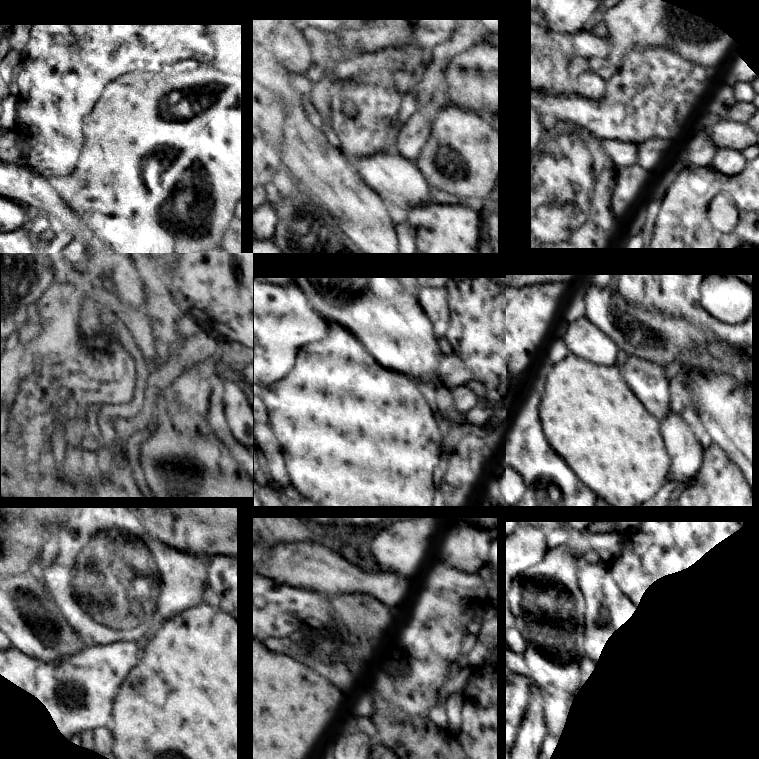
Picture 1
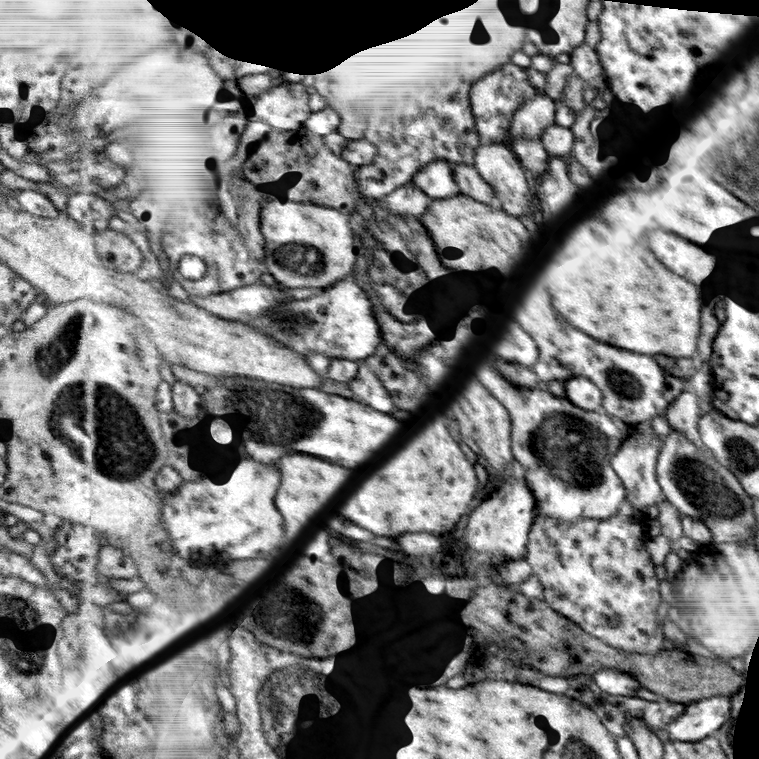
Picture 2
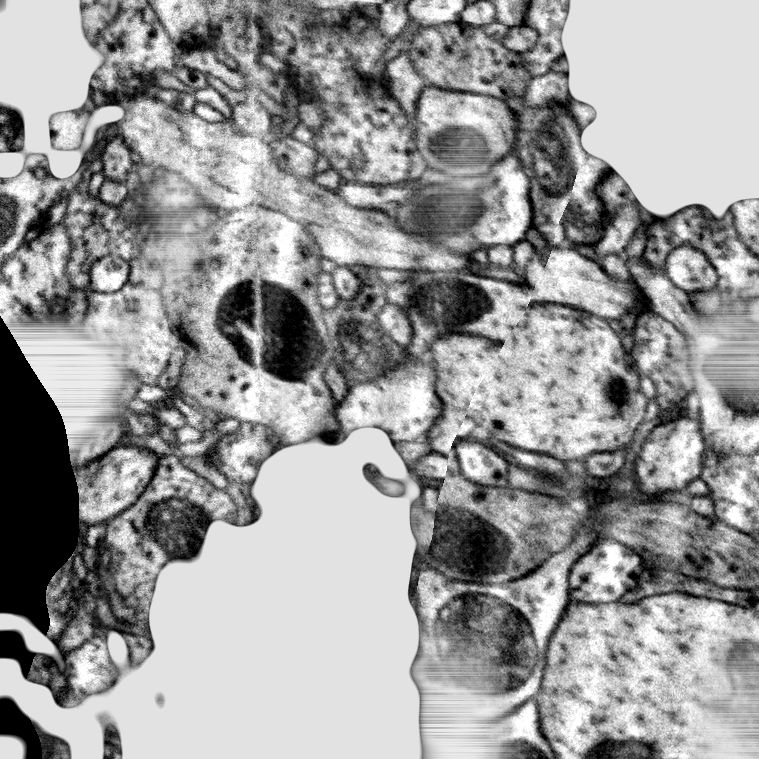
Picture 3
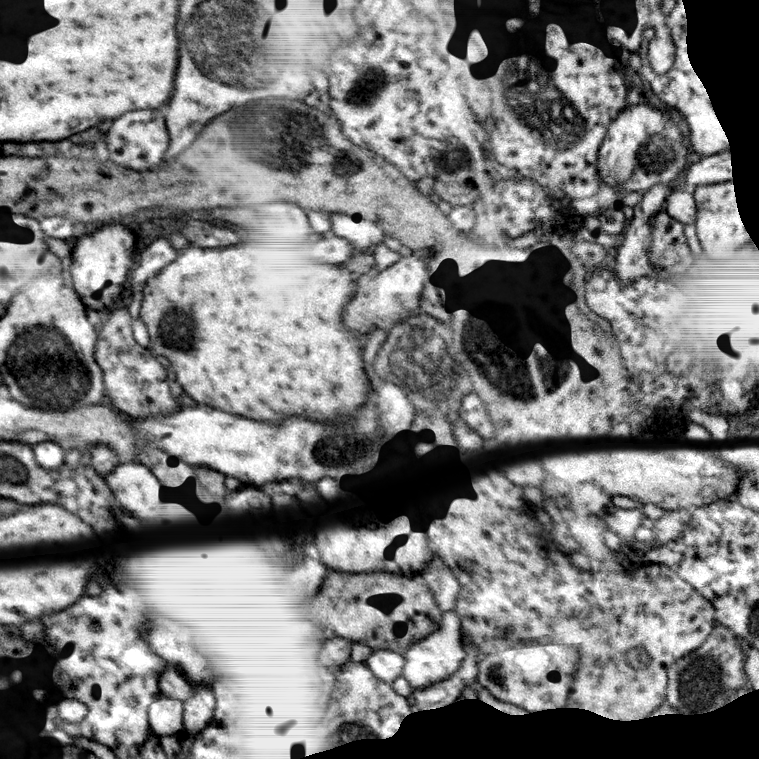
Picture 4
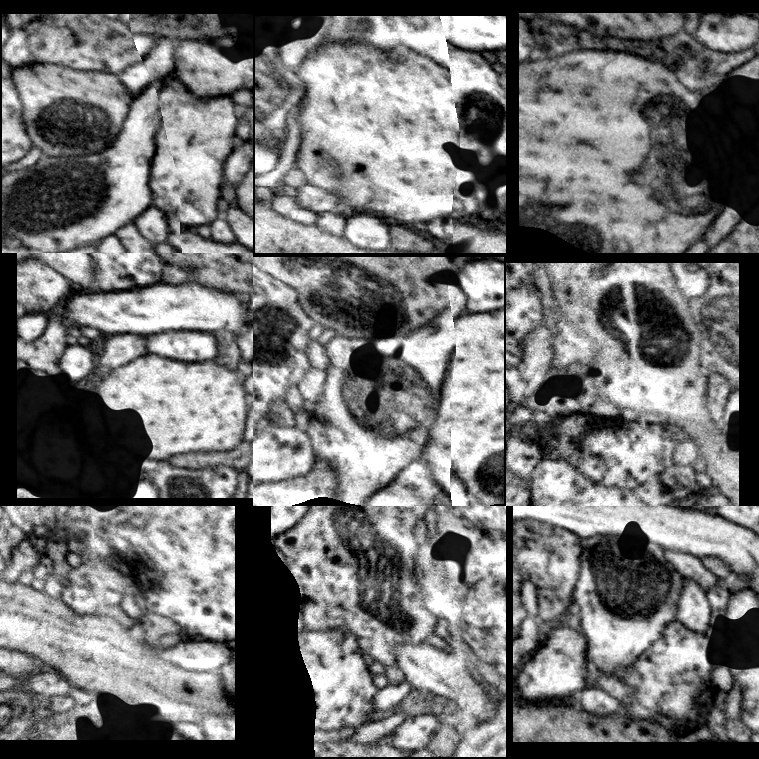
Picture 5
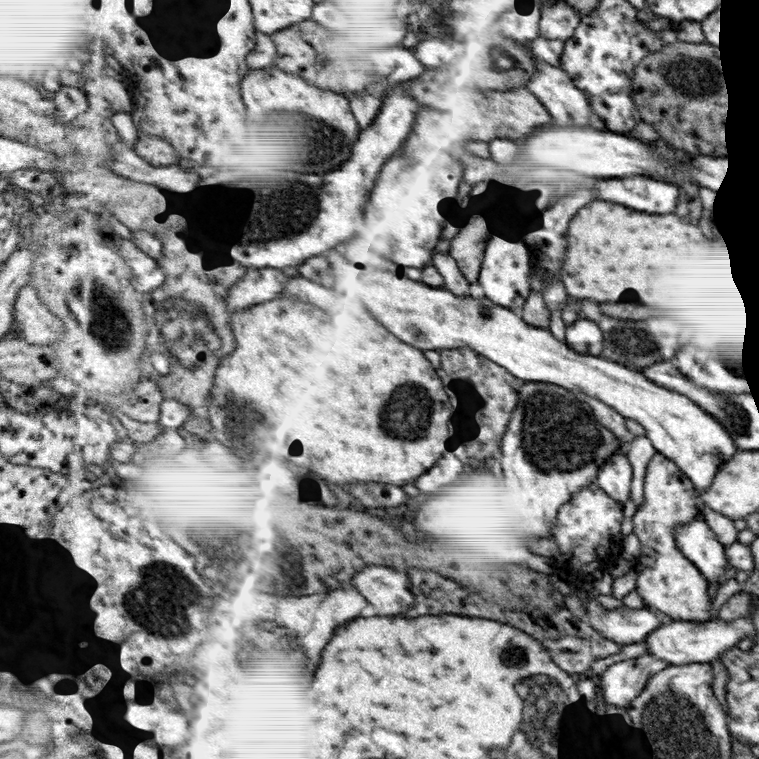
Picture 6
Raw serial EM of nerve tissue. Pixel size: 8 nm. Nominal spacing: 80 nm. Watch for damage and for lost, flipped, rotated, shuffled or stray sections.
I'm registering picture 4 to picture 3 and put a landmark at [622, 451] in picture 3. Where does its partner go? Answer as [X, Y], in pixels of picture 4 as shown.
[150, 268]

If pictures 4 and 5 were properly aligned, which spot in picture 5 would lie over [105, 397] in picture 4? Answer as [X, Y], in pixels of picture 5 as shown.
[575, 536]

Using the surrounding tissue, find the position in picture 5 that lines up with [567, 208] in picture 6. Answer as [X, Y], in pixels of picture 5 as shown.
[103, 370]

